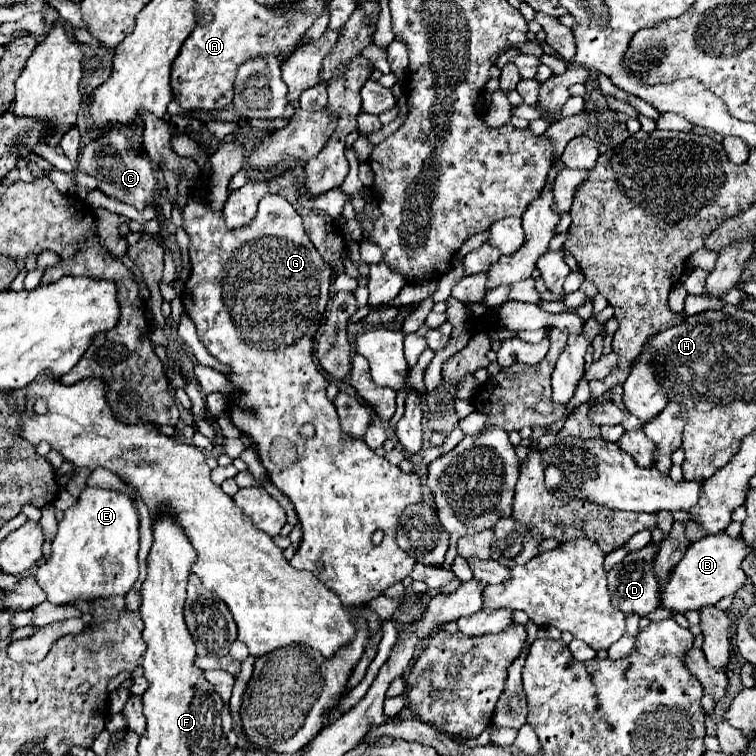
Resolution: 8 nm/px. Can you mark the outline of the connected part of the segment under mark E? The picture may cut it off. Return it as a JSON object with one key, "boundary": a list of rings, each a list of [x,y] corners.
{"boundary":[[[86,485],[76,505],[64,511],[52,541],[50,559],[38,567],[36,581],[50,603],[126,595],[138,579],[138,513],[134,501],[120,491]]]}

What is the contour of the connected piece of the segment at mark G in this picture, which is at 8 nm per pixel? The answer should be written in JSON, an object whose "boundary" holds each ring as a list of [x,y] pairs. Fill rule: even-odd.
{"boundary":[[[198,189],[198,191],[192,191],[190,197],[188,197],[188,203],[186,203],[186,209],[182,211],[182,217],[184,217],[184,231],[190,235],[192,243],[190,243],[190,263],[192,263],[192,273],[188,277],[188,281],[184,283],[184,291],[182,291],[182,303],[184,303],[184,309],[186,313],[190,315],[190,319],[194,321],[196,329],[198,329],[198,337],[200,341],[206,345],[206,349],[222,363],[222,365],[228,365],[230,367],[230,373],[226,375],[228,377],[228,383],[236,389],[232,395],[230,395],[230,405],[236,407],[236,409],[230,409],[230,421],[232,425],[248,439],[254,441],[254,449],[260,457],[260,463],[264,465],[264,469],[268,471],[268,477],[270,481],[292,501],[294,509],[296,509],[296,515],[298,515],[298,521],[302,525],[302,543],[296,551],[296,555],[292,557],[290,565],[296,567],[296,569],[306,569],[306,571],[314,571],[316,577],[328,587],[332,589],[342,601],[344,605],[366,605],[370,599],[378,597],[386,587],[394,585],[396,581],[402,581],[406,575],[410,575],[412,567],[414,567],[414,559],[404,553],[404,549],[398,547],[396,543],[396,531],[398,531],[398,519],[402,515],[402,511],[408,507],[408,505],[414,505],[414,503],[420,503],[422,501],[422,479],[420,475],[416,473],[404,473],[398,465],[392,465],[388,463],[384,457],[378,457],[362,439],[354,439],[354,437],[348,437],[342,427],[340,427],[340,421],[338,421],[338,413],[336,413],[336,407],[334,403],[326,397],[326,387],[328,387],[328,379],[324,375],[324,371],[320,369],[320,365],[314,361],[314,355],[312,355],[312,343],[314,343],[314,335],[316,331],[320,329],[322,325],[322,317],[324,317],[324,309],[326,309],[326,303],[328,303],[328,289],[330,289],[330,279],[332,279],[332,269],[330,265],[322,259],[322,255],[314,249],[312,241],[306,237],[304,233],[304,227],[302,227],[302,217],[296,213],[296,209],[280,195],[268,195],[268,209],[264,209],[264,215],[256,215],[252,225],[244,225],[240,229],[230,229],[226,227],[224,223],[224,215],[220,209],[212,209],[212,205],[206,201],[204,197],[204,189]],[[304,423],[312,423],[314,429],[316,429],[316,435],[306,439],[300,435],[300,425]],[[376,529],[382,529],[384,531],[384,541],[380,545],[372,545],[372,533]]]}

